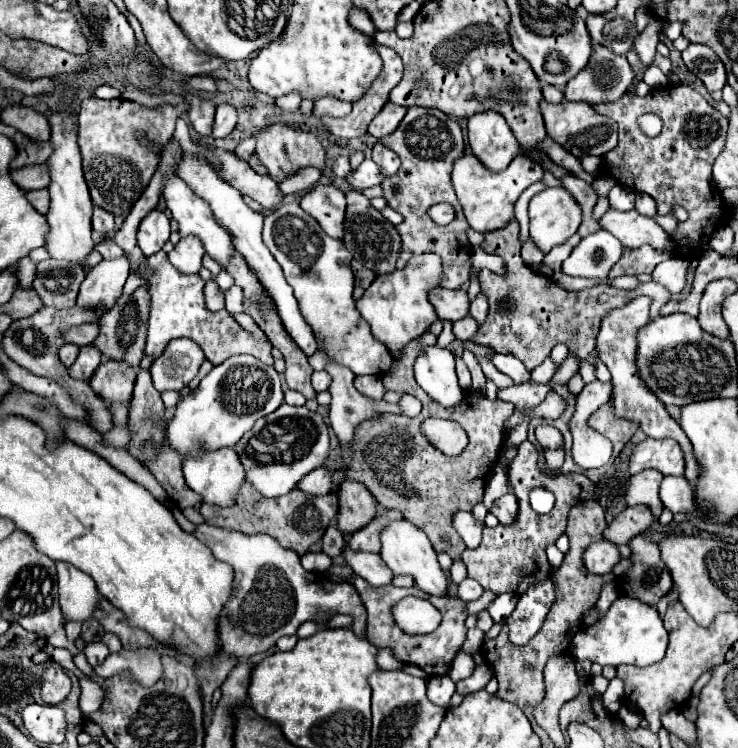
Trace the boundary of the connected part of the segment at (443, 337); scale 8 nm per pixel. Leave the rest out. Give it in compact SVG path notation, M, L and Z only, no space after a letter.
M447 320L443 321L442 334L438 336L438 342L436 342L436 344L438 344L440 348L446 348L446 346L448 346L448 344L450 344L450 342L454 340L452 326L453 326L452 322L447 321Z

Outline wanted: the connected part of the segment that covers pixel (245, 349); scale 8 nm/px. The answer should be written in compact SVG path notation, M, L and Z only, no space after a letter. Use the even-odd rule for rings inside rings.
M164 250L148 256L146 264L152 270L152 274L142 276L150 294L150 318L148 318L148 336L146 336L146 350L144 350L148 356L160 356L170 340L186 336L202 348L204 356L212 364L222 364L234 354L252 354L264 364L274 362L270 354L272 350L270 342L256 342L226 310L210 312L206 308L202 278L190 278L176 272L176 268L172 268L172 264L168 262ZM236 332L240 332L240 336L236 336Z

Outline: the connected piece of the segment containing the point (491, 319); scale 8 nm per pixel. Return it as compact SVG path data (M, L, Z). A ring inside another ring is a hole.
M504 228L504 230L506 232L510 230L510 234L502 232L502 238L498 234L496 240L504 240L504 244L502 244L504 250L510 250L510 256L504 258L506 272L504 274L496 274L490 270L480 272L480 288L482 288L482 294L486 294L486 298L488 298L490 312L488 312L486 322L476 332L476 342L482 346L494 348L500 354L514 354L518 360L524 362L524 366L528 370L534 370L538 364L542 364L558 342L566 344L568 350L574 352L576 356L592 354L594 346L596 346L596 332L600 326L600 318L604 316L604 312L624 306L638 294L646 294L652 298L654 312L660 306L664 306L670 298L670 294L656 282L640 284L634 290L616 290L610 286L596 286L596 288L582 290L582 292L568 292L568 290L560 288L554 280L530 270L522 262L518 228ZM512 236L516 240L514 250L512 250L512 246L508 248L508 242L506 242L506 240L512 240ZM516 306L520 306L520 308L516 308ZM514 322L518 322L516 324L518 332L512 328Z

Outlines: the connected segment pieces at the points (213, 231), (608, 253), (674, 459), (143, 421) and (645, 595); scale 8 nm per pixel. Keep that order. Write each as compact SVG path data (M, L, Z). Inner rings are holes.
M170 176L170 178L168 178L168 184L164 186L164 198L166 198L166 206L168 206L170 212L172 212L172 218L178 220L178 226L180 226L178 234L180 234L180 238L182 238L182 236L196 236L196 238L202 242L206 254L208 254L218 266L224 268L224 266L232 260L232 256L236 254L236 248L234 248L234 244L232 244L232 236L230 236L228 232L224 232L224 228L216 222L210 204L208 204L204 198L200 198L184 180L180 180L180 178L176 178L176 176Z
M598 230L572 250L564 260L562 272L568 276L588 276L588 278L606 278L610 268L620 260L622 244L618 238L606 230Z
M646 438L630 454L630 474L654 468L664 476L682 476L684 474L684 454L674 440L654 440Z
M138 370L138 378L136 378L136 386L134 386L134 396L132 396L132 408L130 408L130 428L134 432L134 438L128 446L128 452L132 456L136 456L138 460L144 462L144 458L140 456L140 450L138 450L138 444L142 440L160 440L162 434L164 434L164 428L156 428L152 424L152 416L158 416L164 414L164 404L162 404L162 398L160 398L160 392L152 386L152 380L150 380L150 370Z
M648 534L634 536L628 546L634 566L628 574L616 578L618 590L646 604L656 604L674 586L670 570L660 558L660 548Z

